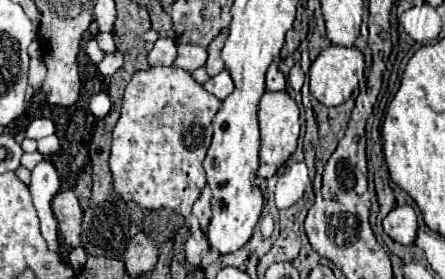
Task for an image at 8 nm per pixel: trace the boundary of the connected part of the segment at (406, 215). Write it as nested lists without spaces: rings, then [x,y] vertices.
[[[410,204],[396,206],[390,210],[390,214],[382,220],[384,232],[400,244],[412,244],[416,238],[418,222],[416,222],[416,212]]]

